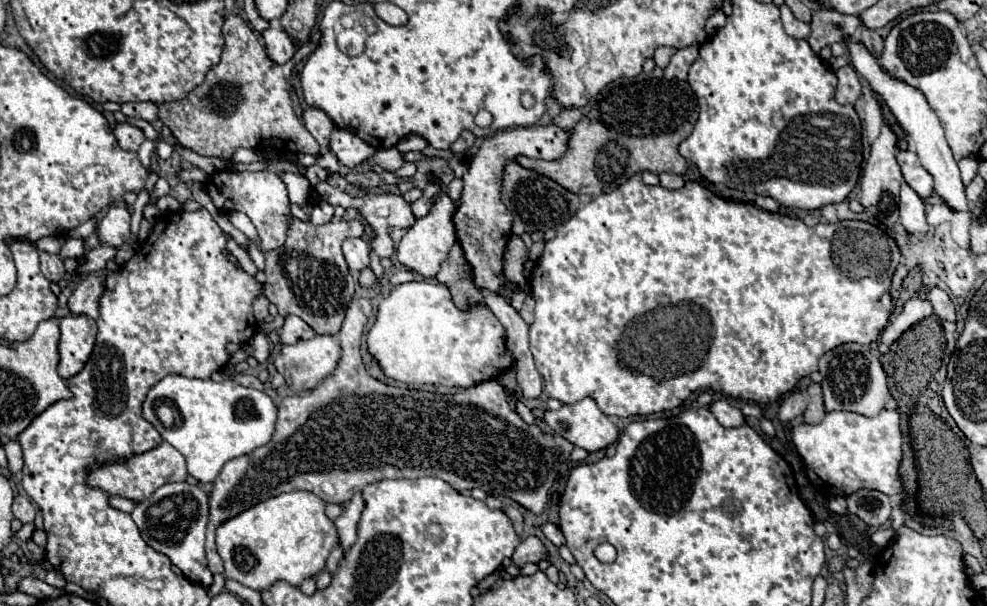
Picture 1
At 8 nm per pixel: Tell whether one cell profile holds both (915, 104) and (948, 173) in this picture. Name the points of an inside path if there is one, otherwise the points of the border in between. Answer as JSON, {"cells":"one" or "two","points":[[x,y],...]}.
{"cells":"one","points":[[946,174]]}

